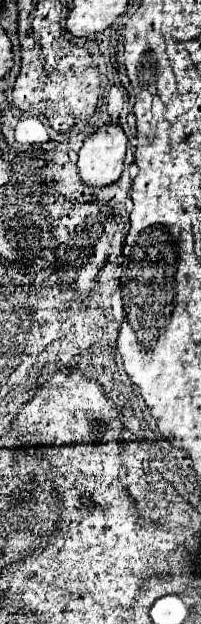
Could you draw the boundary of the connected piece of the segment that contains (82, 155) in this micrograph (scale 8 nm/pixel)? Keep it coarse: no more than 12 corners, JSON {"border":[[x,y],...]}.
{"border":[[107,124],[85,138],[79,174],[103,188],[121,178],[127,136]]}

